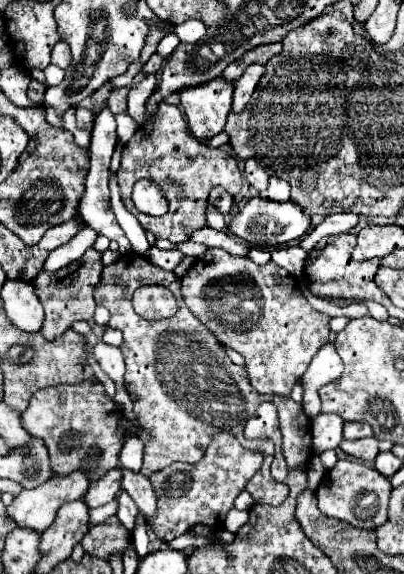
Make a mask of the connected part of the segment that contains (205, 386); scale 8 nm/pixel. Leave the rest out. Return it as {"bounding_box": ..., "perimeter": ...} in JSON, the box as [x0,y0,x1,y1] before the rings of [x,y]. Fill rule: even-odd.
{"bounding_box":[95,254,309,476],"perimeter":[[[123,254],[115,264],[103,268],[95,288],[95,300],[111,312],[109,328],[123,332],[121,352],[127,366],[125,382],[129,392],[137,396],[133,412],[141,428],[151,436],[145,442],[143,476],[151,476],[177,460],[195,464],[211,444],[215,428],[243,436],[241,430],[245,422],[263,402],[273,402],[279,414],[291,414],[293,426],[297,422],[297,430],[305,434],[305,444],[309,444],[309,418],[301,414],[301,406],[291,400],[281,400],[279,396],[261,396],[249,384],[245,368],[235,366],[223,354],[217,338],[183,304],[181,280],[173,276],[173,272],[149,264],[147,258],[139,254]],[[154,284],[169,288],[179,300],[179,310],[169,320],[147,322],[133,310],[131,298],[135,288]]]}

